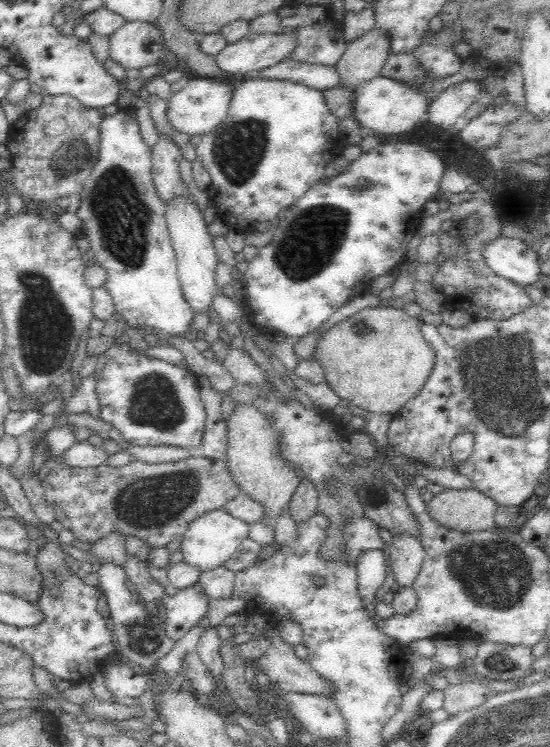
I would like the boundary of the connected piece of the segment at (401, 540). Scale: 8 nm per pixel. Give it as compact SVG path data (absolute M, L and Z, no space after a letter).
M408 534L396 536L385 553L390 558L396 588L412 587L426 553L421 540Z

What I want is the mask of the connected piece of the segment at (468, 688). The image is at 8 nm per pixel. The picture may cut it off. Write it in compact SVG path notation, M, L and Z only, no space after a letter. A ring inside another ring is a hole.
M468 682L468 684L458 684L458 686L448 686L444 691L442 708L449 716L454 716L459 712L470 710L480 706L486 699L498 694L495 690L490 690L487 686Z

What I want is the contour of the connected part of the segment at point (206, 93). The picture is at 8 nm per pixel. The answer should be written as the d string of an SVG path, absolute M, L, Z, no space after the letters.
M193 76L186 87L171 93L166 100L166 116L174 132L204 136L224 121L233 94L230 81Z

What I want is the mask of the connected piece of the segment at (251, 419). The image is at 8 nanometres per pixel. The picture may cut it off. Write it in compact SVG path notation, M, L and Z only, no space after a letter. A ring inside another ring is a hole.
M238 404L227 422L229 442L225 460L228 473L240 491L264 507L260 521L274 525L281 513L289 509L292 495L300 482L295 470L280 457L277 432L271 428L269 420L272 419L267 418L267 414L250 404Z

